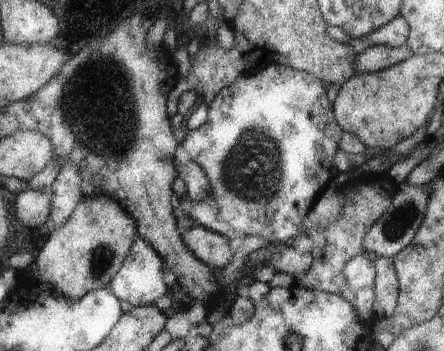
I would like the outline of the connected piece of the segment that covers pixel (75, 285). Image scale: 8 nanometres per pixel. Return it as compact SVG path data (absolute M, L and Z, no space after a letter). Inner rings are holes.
M103 194L84 195L65 224L56 227L50 233L28 273L33 269L34 279L47 284L51 283L49 290L57 296L67 297L69 301L79 301L81 297L110 285L111 281L118 276L119 269L122 269L127 257L130 257L131 249L134 248L138 237L138 222L118 199Z

